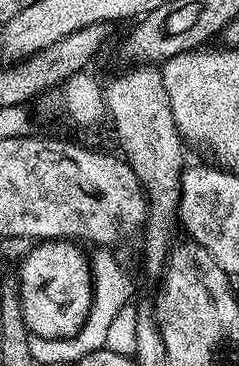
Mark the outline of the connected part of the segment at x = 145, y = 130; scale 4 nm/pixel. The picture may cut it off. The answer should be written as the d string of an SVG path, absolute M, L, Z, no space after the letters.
M136 65L113 77L102 87L108 115L112 116L125 162L132 166L149 202L148 218L143 229L145 256L151 266L161 265L171 247L171 224L178 219L181 202L181 175L184 139L171 111L171 100L156 65Z

